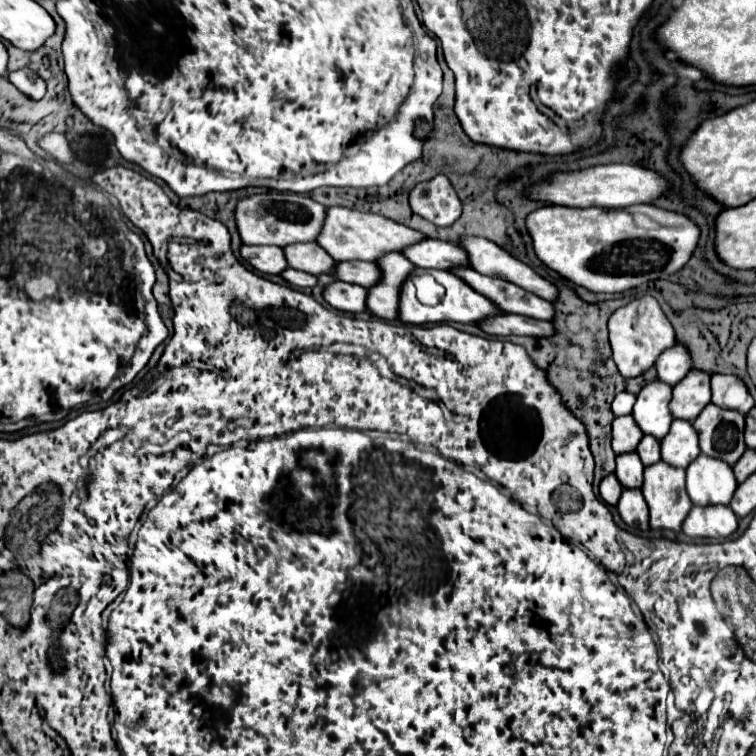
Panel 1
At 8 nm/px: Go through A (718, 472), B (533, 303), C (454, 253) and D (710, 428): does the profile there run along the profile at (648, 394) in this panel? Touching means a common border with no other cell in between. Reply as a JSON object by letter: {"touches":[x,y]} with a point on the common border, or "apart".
{"A":"apart","B":"apart","C":"apart","D":"apart"}

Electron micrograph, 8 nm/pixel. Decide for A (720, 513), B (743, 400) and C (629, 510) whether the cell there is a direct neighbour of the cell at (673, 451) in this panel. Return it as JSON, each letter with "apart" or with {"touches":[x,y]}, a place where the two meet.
{"A":"apart","B":"apart","C":"apart"}

